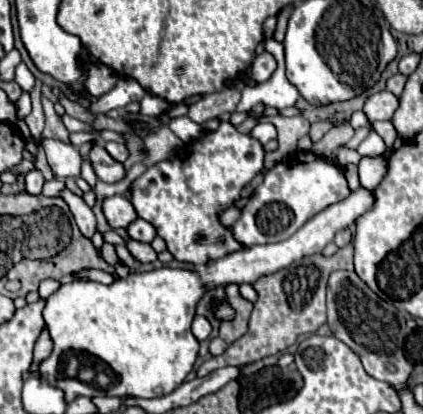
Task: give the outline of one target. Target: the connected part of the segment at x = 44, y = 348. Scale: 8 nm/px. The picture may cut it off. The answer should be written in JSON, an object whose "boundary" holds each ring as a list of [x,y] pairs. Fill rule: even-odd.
{"boundary":[[[43,327],[41,335],[39,335],[39,339],[37,339],[37,345],[35,345],[35,357],[33,357],[33,365],[31,365],[31,369],[37,369],[39,361],[43,361],[45,357],[49,357],[51,351],[53,351],[53,341],[51,341],[47,329]]]}

